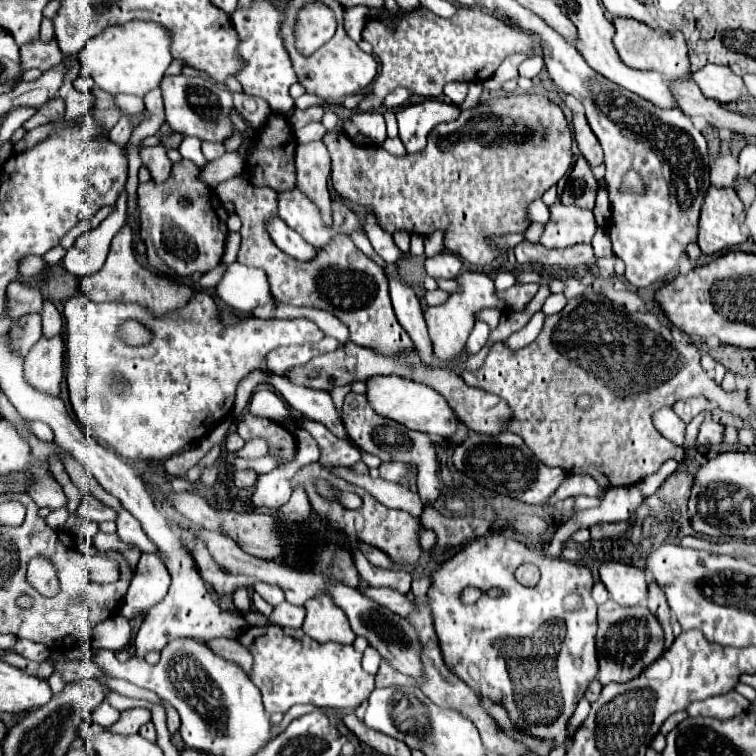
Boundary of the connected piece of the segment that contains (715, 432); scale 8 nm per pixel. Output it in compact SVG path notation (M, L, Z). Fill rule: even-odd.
M714 421L702 423L700 433L698 433L698 443L712 445L712 443L722 443L722 441L724 441L724 425L722 423L714 423Z

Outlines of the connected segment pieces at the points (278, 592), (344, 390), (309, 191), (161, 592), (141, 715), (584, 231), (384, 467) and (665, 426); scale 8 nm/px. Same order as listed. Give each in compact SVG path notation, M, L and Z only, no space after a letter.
M256 583L254 591L260 593L270 605L278 605L280 601L284 601L284 591L276 585L264 585L264 583Z
M352 384L335 387L331 392L334 406L339 414L341 414L341 409L344 403L345 396L351 391Z
M322 141L298 145L296 171L298 171L298 189L306 193L324 213L328 213L330 193L326 183L330 175L330 155Z
M142 553L140 563L134 571L134 579L124 597L122 615L126 619L132 619L138 611L144 613L148 607L162 601L162 597L168 593L168 585L170 573L164 561L154 553Z
M134 707L134 709L126 709L122 711L118 723L112 725L112 731L116 733L124 733L124 735L130 735L130 733L136 733L144 723L148 723L152 719L152 711L146 709L146 707Z
M554 203L550 207L550 213L552 217L540 239L544 247L572 247L592 241L596 233L596 221L590 209Z
M382 463L380 465L380 477L384 481L404 483L404 479L410 475L408 469L412 469L412 465L404 465L404 463Z
M660 409L654 417L654 425L656 429L666 437L670 439L674 445L682 445L684 441L684 429L686 425L676 417L676 413L672 409Z

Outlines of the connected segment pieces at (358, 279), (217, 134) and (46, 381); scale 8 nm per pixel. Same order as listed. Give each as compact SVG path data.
M242 175L222 181L216 189L216 195L224 203L234 203L234 209L242 219L238 263L264 269L276 301L296 307L316 307L332 313L348 327L350 343L372 349L374 353L386 357L402 357L412 353L414 345L408 333L404 333L402 325L398 325L392 311L388 279L384 271L374 261L370 261L348 235L338 235L332 245L328 245L314 257L314 261L300 263L282 253L266 231L266 221L277 216L278 192L270 187L254 187Z
M166 75L160 83L162 97L164 97L164 109L166 109L166 121L170 127L178 133L194 135L198 139L208 141L224 141L232 133L232 121L228 113L234 109L232 95L224 89L218 89L216 85L200 79L200 77L186 77L186 75Z
M60 335L40 337L26 355L24 375L34 389L56 397L60 395L60 383L64 377L64 343Z

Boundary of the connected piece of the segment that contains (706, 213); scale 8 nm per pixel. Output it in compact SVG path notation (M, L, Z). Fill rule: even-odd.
M710 187L698 221L698 247L704 255L730 251L744 243L744 205L734 189Z

